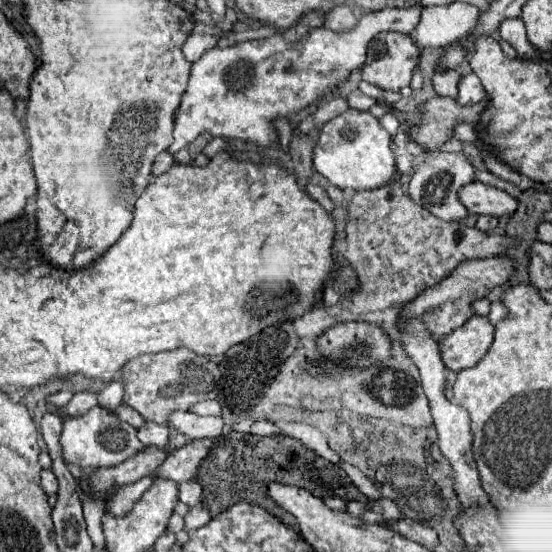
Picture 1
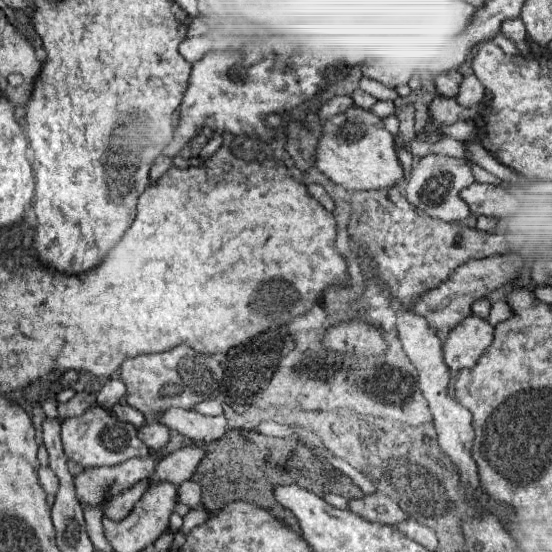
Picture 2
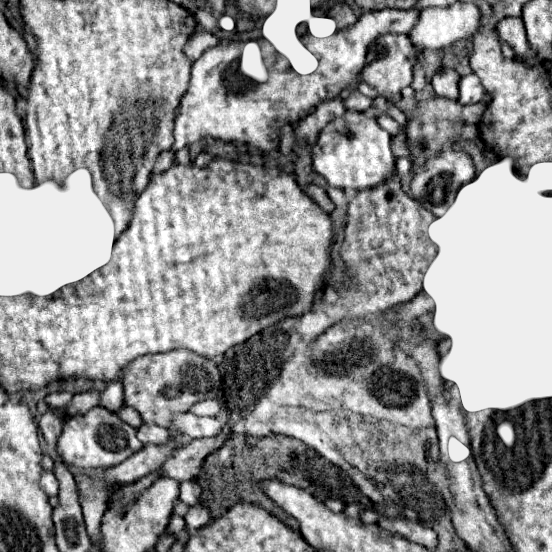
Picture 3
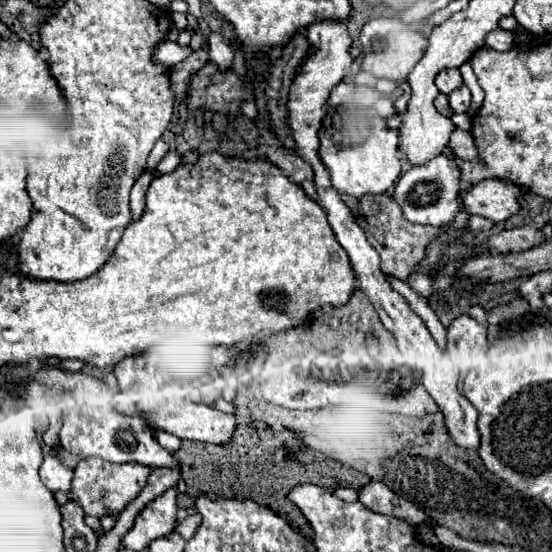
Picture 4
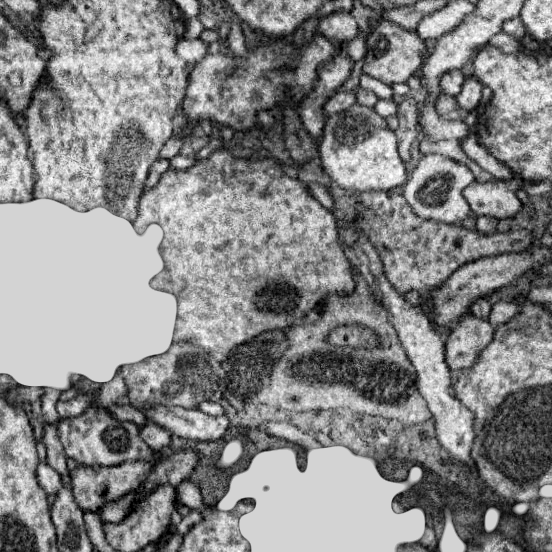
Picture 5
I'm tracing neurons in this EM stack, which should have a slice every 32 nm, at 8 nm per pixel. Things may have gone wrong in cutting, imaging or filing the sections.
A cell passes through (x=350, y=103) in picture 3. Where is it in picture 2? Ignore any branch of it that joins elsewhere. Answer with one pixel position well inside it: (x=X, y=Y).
(x=362, y=100)

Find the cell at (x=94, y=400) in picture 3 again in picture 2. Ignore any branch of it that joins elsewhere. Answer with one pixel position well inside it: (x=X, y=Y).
(x=83, y=401)

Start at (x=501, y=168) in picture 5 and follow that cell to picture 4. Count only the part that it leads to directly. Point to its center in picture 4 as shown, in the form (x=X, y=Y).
(x=463, y=144)

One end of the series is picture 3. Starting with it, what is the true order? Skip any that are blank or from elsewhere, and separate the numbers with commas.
3, 1, 2, 5, 4

